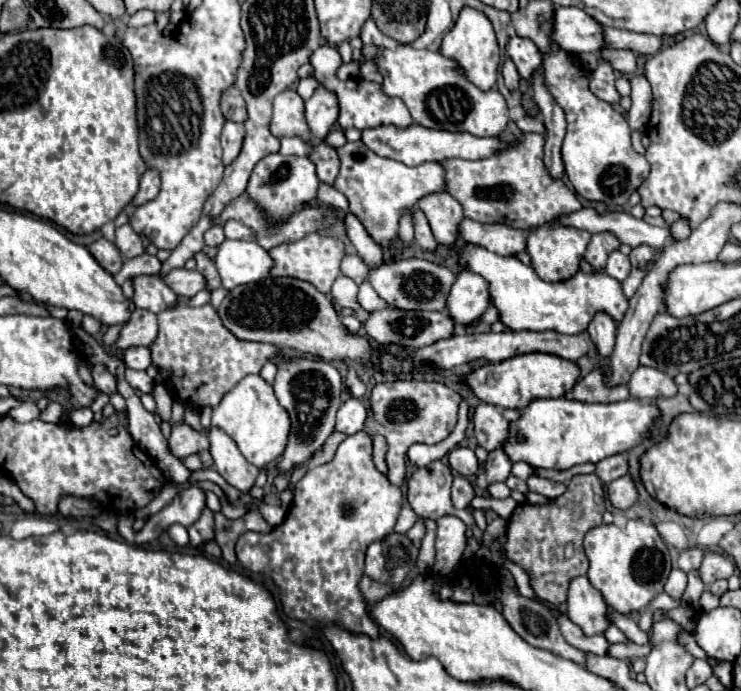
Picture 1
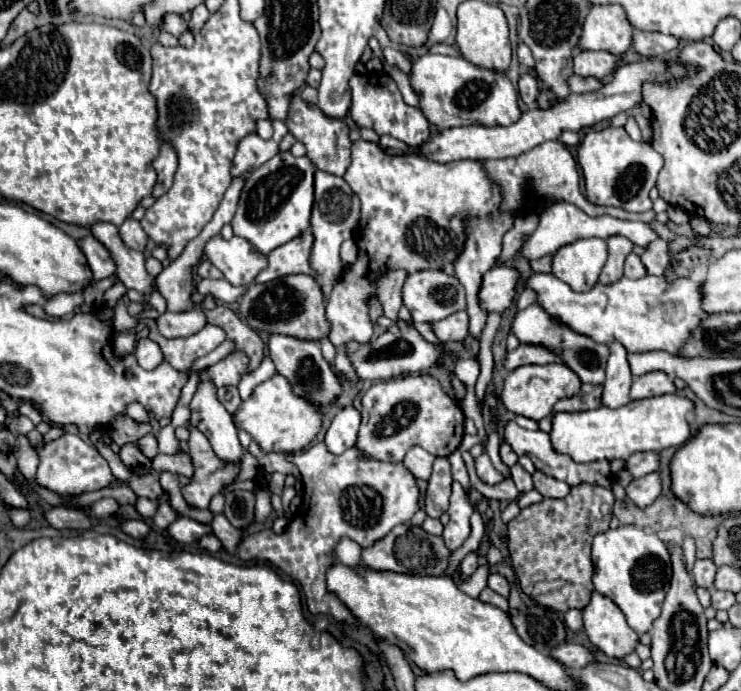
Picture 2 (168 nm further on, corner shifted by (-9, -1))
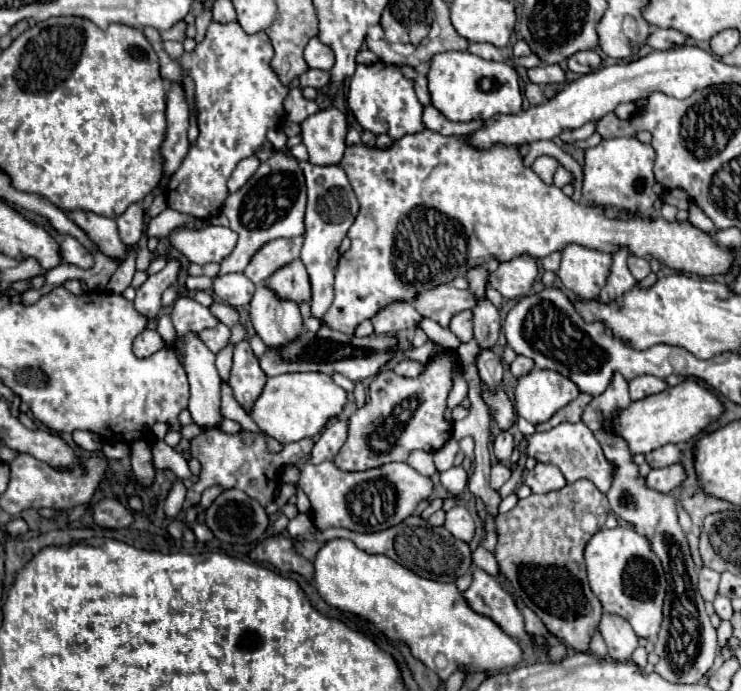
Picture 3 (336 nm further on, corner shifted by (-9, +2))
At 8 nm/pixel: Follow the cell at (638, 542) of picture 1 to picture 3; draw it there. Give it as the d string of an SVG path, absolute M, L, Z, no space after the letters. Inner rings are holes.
M617 525L615 529L599 529L585 547L587 577L593 595L601 601L607 613L627 619L637 637L655 639L663 621L665 571L659 557L651 551L647 537L635 533L633 527Z

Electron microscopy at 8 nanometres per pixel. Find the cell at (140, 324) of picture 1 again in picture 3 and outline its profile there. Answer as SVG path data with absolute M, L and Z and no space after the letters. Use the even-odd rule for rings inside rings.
M179 297L173 305L173 325L177 329L177 335L183 335L183 333L189 333L189 331L203 331L203 329L211 329L215 327L219 321L217 317L213 317L213 313L199 305L195 299L191 297Z

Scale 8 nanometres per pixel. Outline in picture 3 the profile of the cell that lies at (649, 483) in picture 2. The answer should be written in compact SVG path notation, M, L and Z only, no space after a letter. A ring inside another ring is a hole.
M681 463L677 465L669 465L669 467L661 467L661 469L653 469L647 475L647 487L661 491L661 493L669 493L673 491L677 485L681 485L685 481L685 469Z

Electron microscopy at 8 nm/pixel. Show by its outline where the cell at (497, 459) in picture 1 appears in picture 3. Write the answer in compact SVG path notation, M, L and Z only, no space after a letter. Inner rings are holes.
M501 431L495 441L493 441L493 451L495 451L495 457L501 461L501 463L507 463L509 457L511 457L511 451L515 449L515 441L513 441L513 435L509 431Z

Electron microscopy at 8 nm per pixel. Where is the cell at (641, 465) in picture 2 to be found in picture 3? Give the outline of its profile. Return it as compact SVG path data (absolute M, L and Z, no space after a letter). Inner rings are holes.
M669 443L669 445L663 445L663 447L647 453L645 459L651 467L667 467L667 465L681 461L681 449L677 445Z

